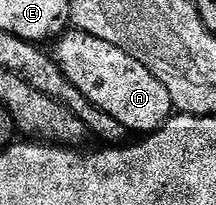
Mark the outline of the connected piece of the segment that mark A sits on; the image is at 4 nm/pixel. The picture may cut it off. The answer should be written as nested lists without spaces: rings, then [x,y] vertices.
[[[79,30],[65,31],[54,47],[62,74],[66,74],[66,78],[70,78],[70,82],[74,82],[98,110],[104,110],[110,118],[122,122],[129,133],[156,132],[173,115],[170,90],[166,90],[142,62],[134,62],[126,50],[118,50],[118,46],[110,46],[110,42],[102,42],[102,38],[94,38]]]

